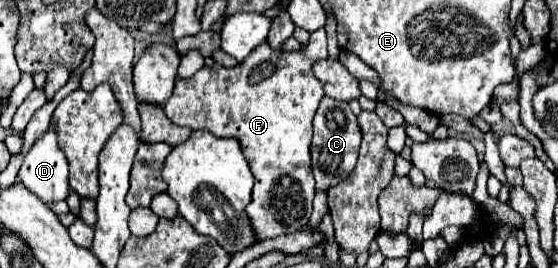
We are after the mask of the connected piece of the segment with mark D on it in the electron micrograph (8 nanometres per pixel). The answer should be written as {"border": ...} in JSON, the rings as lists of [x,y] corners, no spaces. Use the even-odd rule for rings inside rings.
{"border":[[[52,127],[44,137],[36,139],[34,147],[24,157],[18,177],[46,205],[64,201],[68,197],[68,163],[64,153],[58,149]]]}

